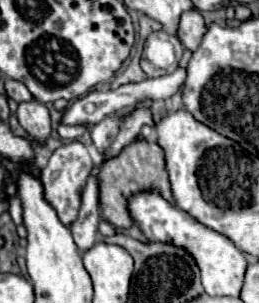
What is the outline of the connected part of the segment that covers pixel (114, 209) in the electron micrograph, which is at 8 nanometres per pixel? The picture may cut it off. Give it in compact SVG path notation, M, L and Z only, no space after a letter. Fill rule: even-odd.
M135 137L117 157L105 159L99 165L99 209L101 215L113 225L113 227L129 227L133 225L129 211L127 211L127 199L135 191L143 189L157 189L167 201L171 201L171 189L169 189L169 177L165 169L165 155L163 149L157 143L149 143L143 137Z

